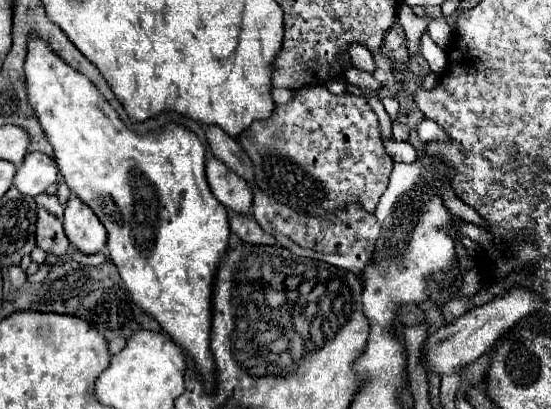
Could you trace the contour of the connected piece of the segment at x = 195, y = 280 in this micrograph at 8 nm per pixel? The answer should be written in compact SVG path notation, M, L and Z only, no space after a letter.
M32 38L28 44L28 58L26 58L26 86L28 86L28 96L30 96L30 106L36 112L42 130L46 132L52 148L54 148L54 156L56 156L56 164L60 168L60 176L64 178L64 182L70 186L72 194L76 194L84 204L88 204L94 214L98 216L98 220L104 224L106 232L108 232L108 252L110 252L110 260L116 264L128 292L132 294L134 302L140 306L140 310L144 314L148 314L150 318L154 318L162 330L166 330L172 340L182 346L182 350L186 354L190 354L190 358L194 358L194 366L198 366L198 374L202 374L202 382L206 380L206 386L214 386L214 358L210 358L210 286L214 286L214 270L218 270L218 258L222 258L222 254L226 254L228 250L228 238L230 238L230 228L228 228L228 210L214 198L214 194L210 192L210 186L206 182L206 174L204 174L204 166L206 166L206 152L202 142L198 140L198 136L182 126L170 124L158 132L148 132L148 134L134 134L130 132L124 122L118 118L118 114L114 112L114 108L100 96L98 88L80 72L76 72L74 68L70 68L62 58L58 58L48 44L44 44L42 40Z

